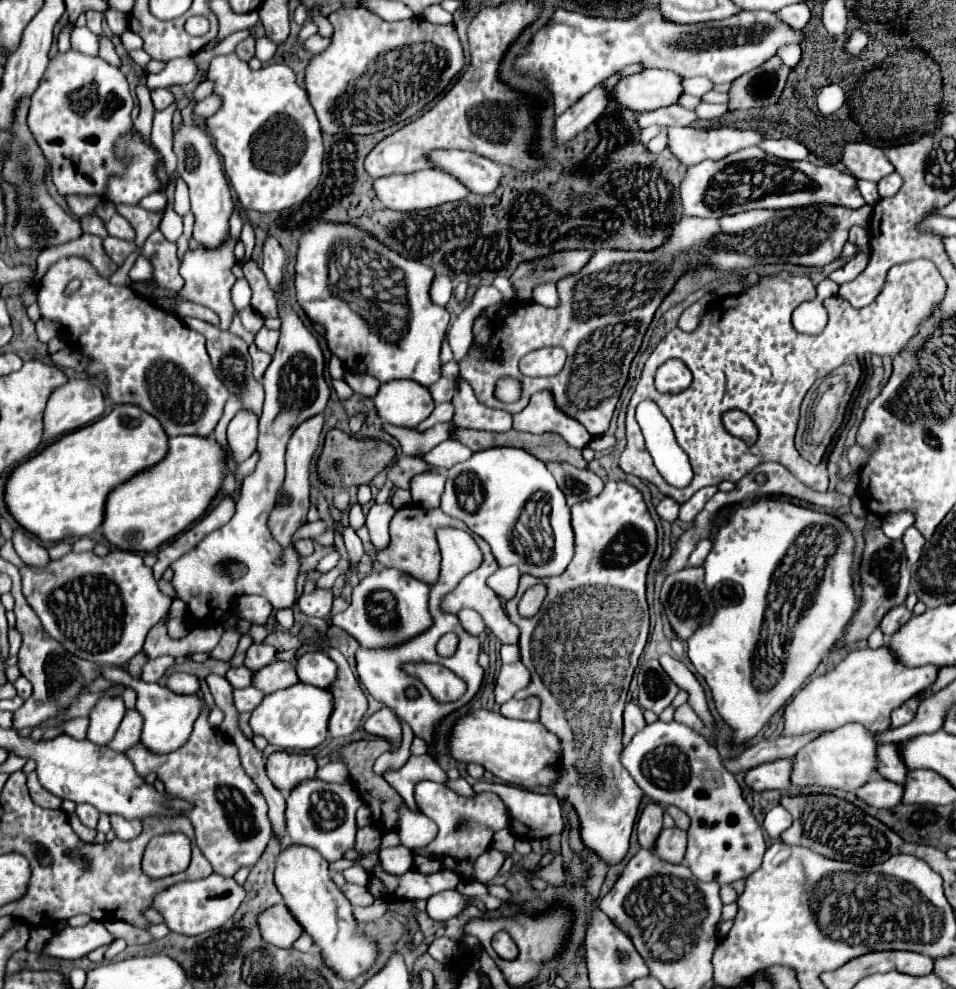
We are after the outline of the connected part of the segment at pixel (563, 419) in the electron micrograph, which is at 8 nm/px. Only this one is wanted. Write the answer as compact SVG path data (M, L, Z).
M548 389L534 393L530 397L530 405L526 405L526 409L522 409L520 413L514 413L512 429L528 433L554 431L578 449L586 447L588 441L592 439L592 435L584 429L582 423L574 421L556 407L554 395Z

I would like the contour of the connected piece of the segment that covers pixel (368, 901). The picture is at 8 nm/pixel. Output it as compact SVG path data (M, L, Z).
M346 883L346 885L342 887L342 891L344 891L344 895L350 899L352 905L372 905L372 903L374 903L374 897L372 897L372 893L368 891L368 887L360 887L360 885L350 885L350 883Z

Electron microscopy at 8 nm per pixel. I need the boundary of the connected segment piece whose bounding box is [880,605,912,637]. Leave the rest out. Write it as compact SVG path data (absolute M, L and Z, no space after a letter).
M896 605L894 609L890 609L880 623L884 637L890 637L894 631L898 631L900 625L904 625L910 617L912 617L912 613L906 609L906 605Z

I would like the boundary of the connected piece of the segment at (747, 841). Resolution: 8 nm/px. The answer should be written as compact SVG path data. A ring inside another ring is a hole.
M676 721L648 723L622 749L620 763L628 769L648 799L658 805L674 805L690 817L692 823L688 829L684 865L700 881L730 885L758 869L766 851L762 829L752 817L738 781L732 773L722 769L718 749L708 745L702 735Z

